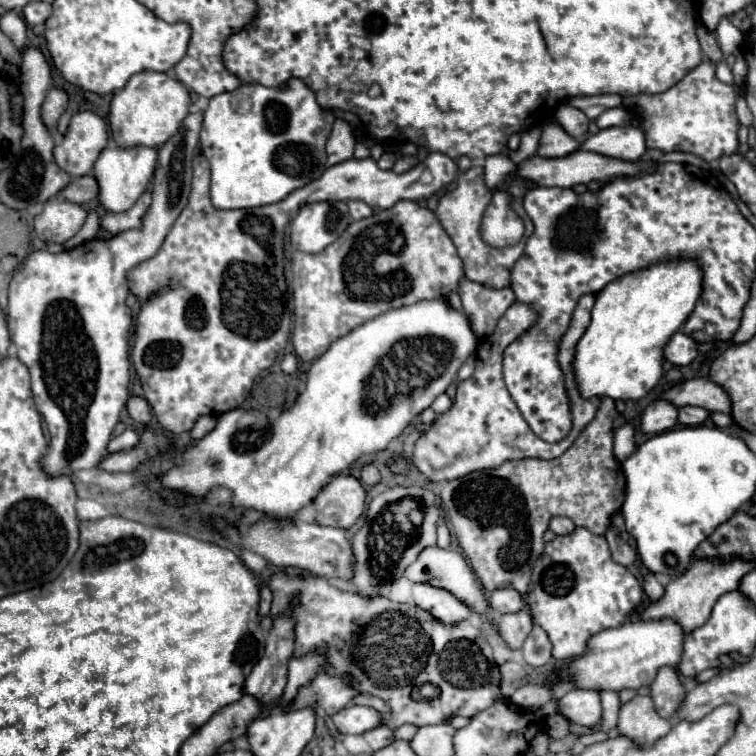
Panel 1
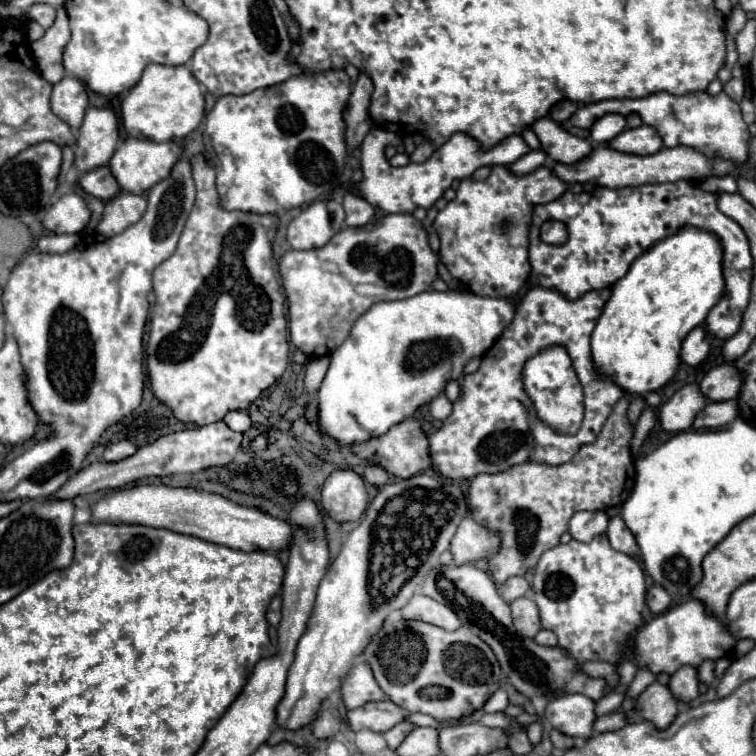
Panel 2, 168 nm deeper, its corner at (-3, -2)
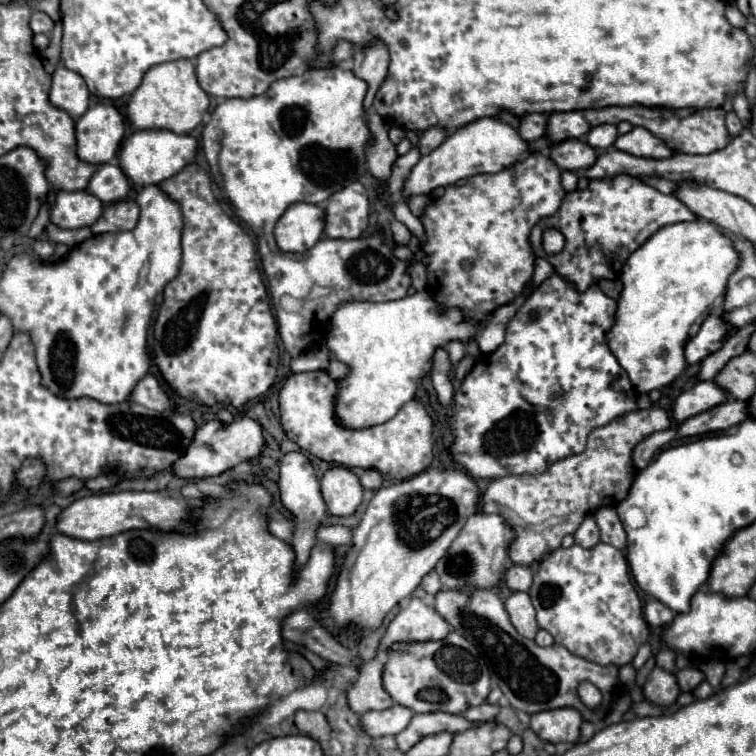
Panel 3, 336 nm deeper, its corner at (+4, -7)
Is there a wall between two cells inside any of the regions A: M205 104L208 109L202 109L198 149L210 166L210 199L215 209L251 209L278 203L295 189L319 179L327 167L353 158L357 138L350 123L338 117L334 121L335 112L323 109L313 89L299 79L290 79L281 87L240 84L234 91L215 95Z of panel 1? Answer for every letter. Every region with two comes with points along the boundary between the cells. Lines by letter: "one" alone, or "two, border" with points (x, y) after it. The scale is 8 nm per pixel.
A: two, border (334, 121), (325, 143), (327, 166)

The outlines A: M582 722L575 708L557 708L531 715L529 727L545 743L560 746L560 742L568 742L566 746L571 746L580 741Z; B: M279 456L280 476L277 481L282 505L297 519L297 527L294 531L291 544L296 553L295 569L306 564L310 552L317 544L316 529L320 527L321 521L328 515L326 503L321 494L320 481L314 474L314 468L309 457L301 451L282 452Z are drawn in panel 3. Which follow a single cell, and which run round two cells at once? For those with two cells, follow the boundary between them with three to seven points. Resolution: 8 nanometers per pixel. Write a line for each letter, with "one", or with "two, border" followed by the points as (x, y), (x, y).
A: one
B: one

